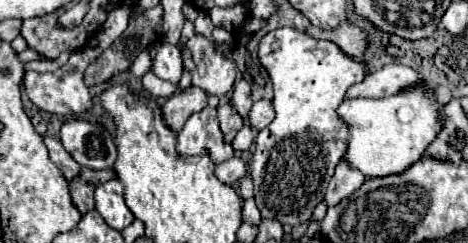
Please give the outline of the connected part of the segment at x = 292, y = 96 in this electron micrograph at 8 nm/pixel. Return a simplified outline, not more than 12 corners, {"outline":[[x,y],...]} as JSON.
{"outline":[[291,27],[257,55],[277,115],[249,161],[261,217],[311,219],[367,65]]}

